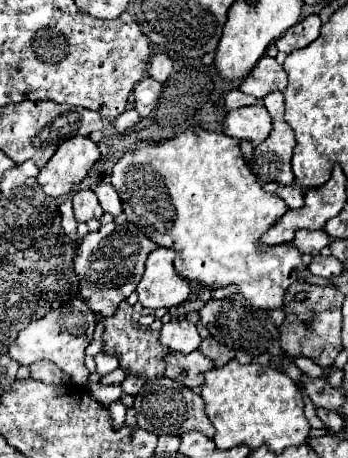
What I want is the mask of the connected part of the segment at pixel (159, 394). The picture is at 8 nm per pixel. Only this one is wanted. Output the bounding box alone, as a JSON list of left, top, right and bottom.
[133,376,215,438]

